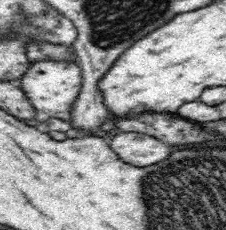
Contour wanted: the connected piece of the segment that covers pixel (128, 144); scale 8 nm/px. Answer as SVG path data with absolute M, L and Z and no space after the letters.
M110 134L111 148L133 166L151 166L169 156L169 146L148 134Z

